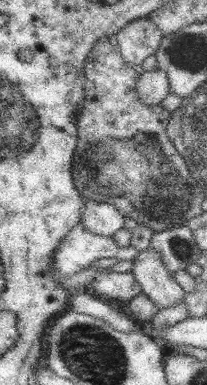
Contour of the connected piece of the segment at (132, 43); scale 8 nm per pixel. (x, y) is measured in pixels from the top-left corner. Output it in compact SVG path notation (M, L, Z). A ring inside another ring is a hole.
M145 17L125 25L115 37L122 58L133 66L143 63L149 55L155 55L165 33L149 17Z

